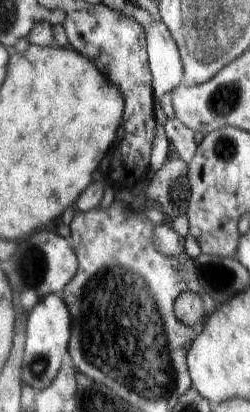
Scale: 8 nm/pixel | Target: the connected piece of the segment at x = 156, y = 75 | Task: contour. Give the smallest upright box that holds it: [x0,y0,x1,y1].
[144,20,184,118]

